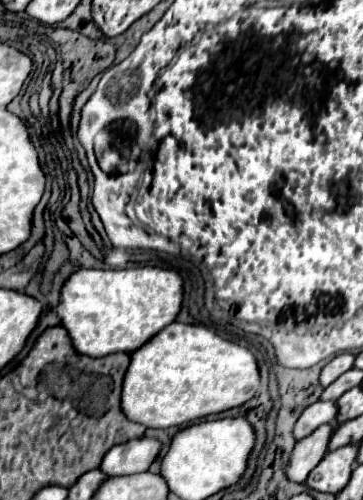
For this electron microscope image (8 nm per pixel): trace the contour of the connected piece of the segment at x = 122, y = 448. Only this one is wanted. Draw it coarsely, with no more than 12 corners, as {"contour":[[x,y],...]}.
{"contour":[[157,438],[113,446],[101,464],[109,476],[149,470]]}

